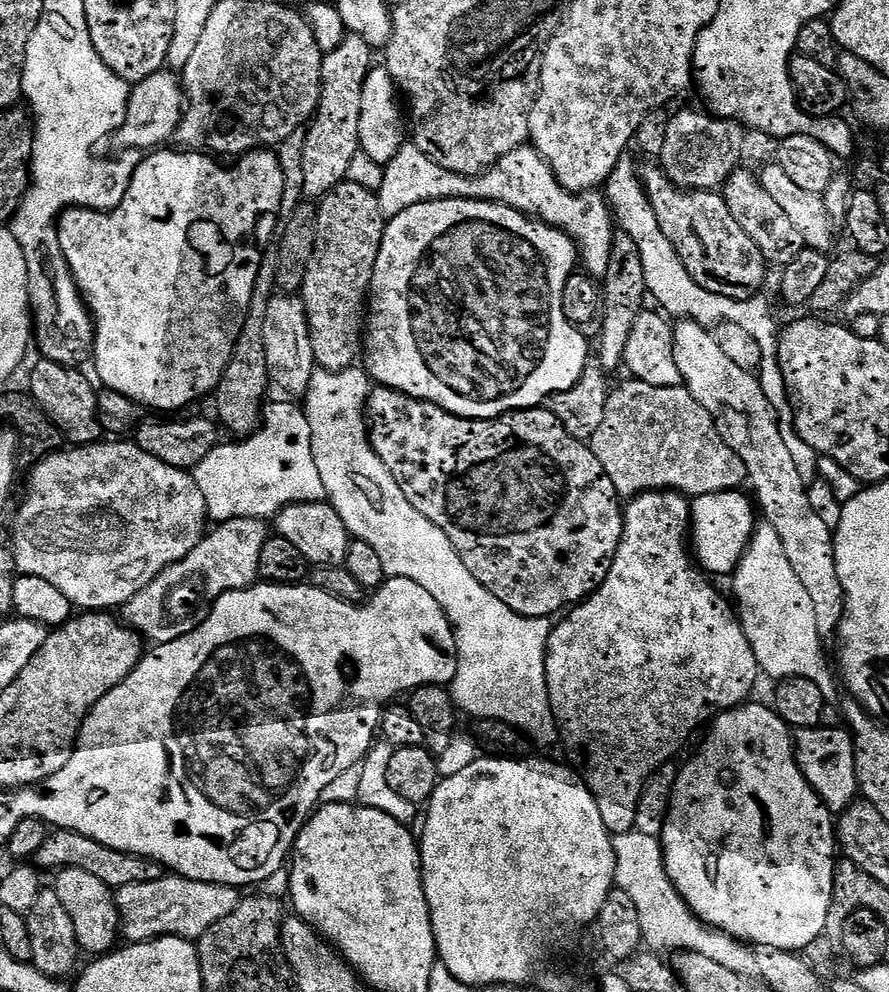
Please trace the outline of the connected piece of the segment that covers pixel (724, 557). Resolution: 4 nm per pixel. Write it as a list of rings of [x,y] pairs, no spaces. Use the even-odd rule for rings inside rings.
[[[740,490],[715,492],[695,497],[691,501],[690,544],[699,567],[705,573],[717,572],[720,576],[726,575],[725,577],[735,573],[748,543],[752,540],[752,534],[758,527],[758,512],[753,501],[749,497],[748,501],[742,493]]]

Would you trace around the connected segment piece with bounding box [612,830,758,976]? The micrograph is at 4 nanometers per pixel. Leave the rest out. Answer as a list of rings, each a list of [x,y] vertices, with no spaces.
[[[633,830],[615,837],[612,849],[616,855],[615,887],[630,894],[637,906],[645,945],[668,954],[677,950],[706,954],[706,958],[714,958],[718,966],[726,966],[726,970],[734,970],[734,974],[752,976],[757,971],[758,959],[749,945],[708,927],[688,909],[688,903],[680,897],[664,868],[664,845],[657,837]]]

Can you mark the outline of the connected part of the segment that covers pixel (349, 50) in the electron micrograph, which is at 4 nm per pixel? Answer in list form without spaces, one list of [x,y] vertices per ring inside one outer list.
[[[348,34],[336,50],[324,57],[320,104],[307,125],[308,137],[304,140],[304,157],[300,160],[300,168],[304,171],[304,192],[308,195],[305,197],[323,198],[348,179],[350,164],[360,151],[358,118],[362,114],[362,86],[374,67],[372,55],[374,49],[366,41]]]

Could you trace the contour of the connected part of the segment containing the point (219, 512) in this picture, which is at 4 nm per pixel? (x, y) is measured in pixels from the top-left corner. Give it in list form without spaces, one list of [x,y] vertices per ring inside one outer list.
[[[280,400],[277,404],[269,403],[262,413],[262,423],[251,436],[243,437],[239,442],[232,442],[236,444],[224,444],[224,442],[217,443],[214,450],[210,450],[210,454],[206,456],[194,469],[191,469],[191,474],[196,479],[198,490],[202,490],[202,498],[206,498],[206,510],[208,511],[209,521],[223,522],[226,520],[233,520],[235,516],[238,518],[250,518],[251,516],[257,518],[267,517],[268,508],[269,513],[275,514],[288,504],[309,504],[315,500],[323,501],[325,499],[324,487],[322,486],[322,477],[318,474],[318,466],[314,466],[314,455],[311,454],[311,434],[310,422],[306,418],[303,407],[299,403],[287,404],[286,401]]]

